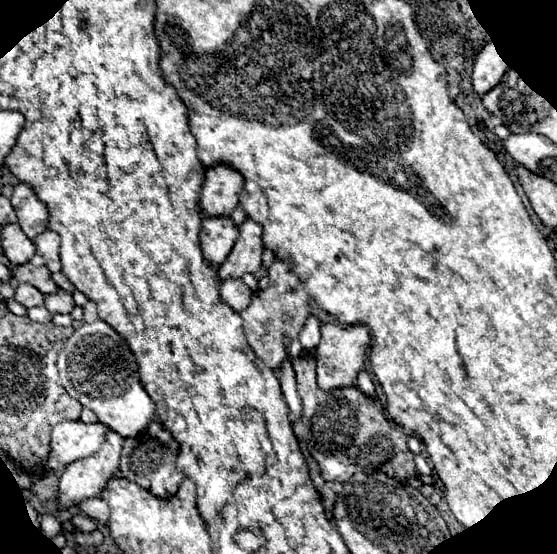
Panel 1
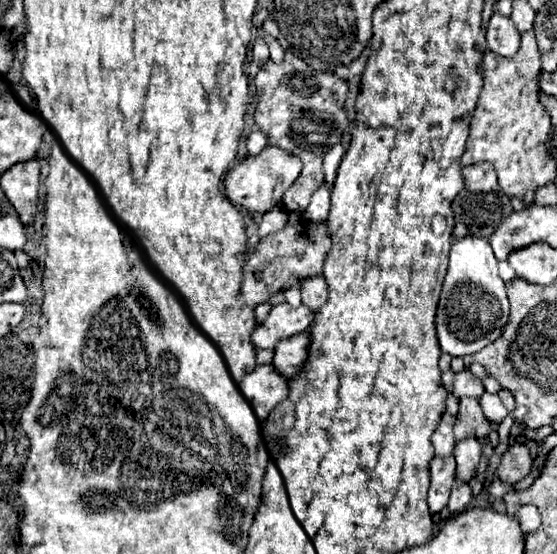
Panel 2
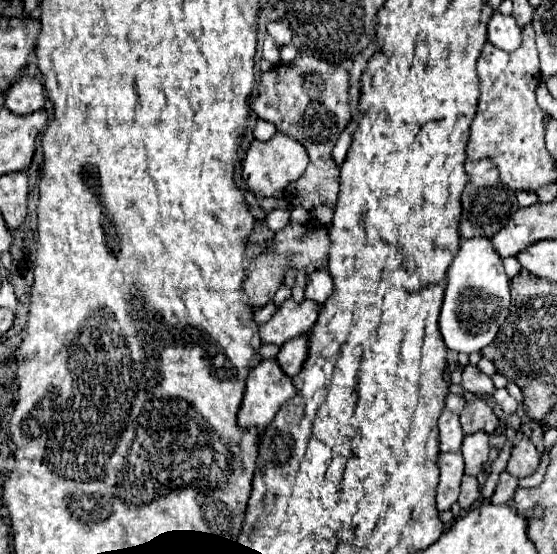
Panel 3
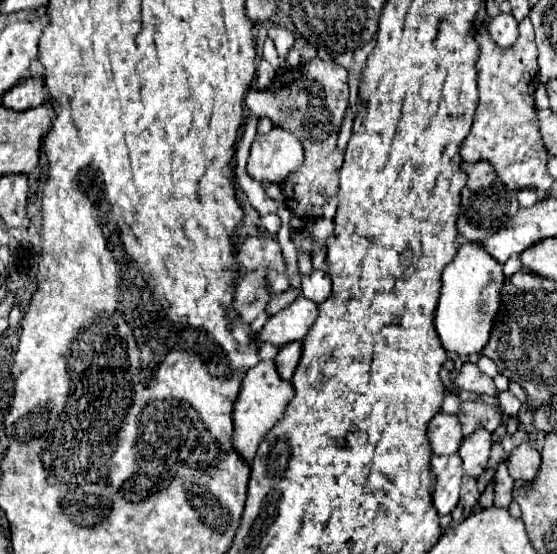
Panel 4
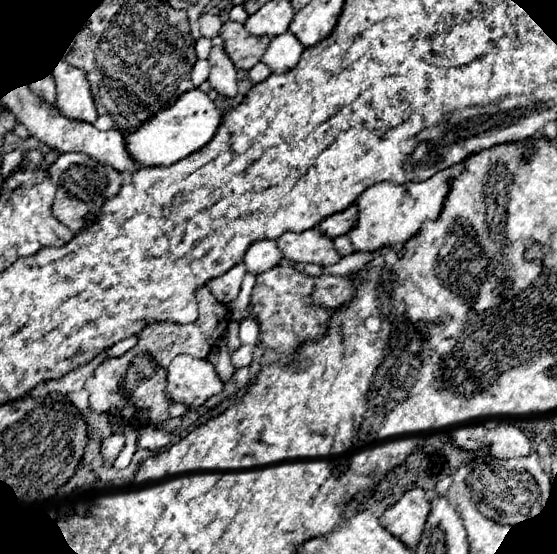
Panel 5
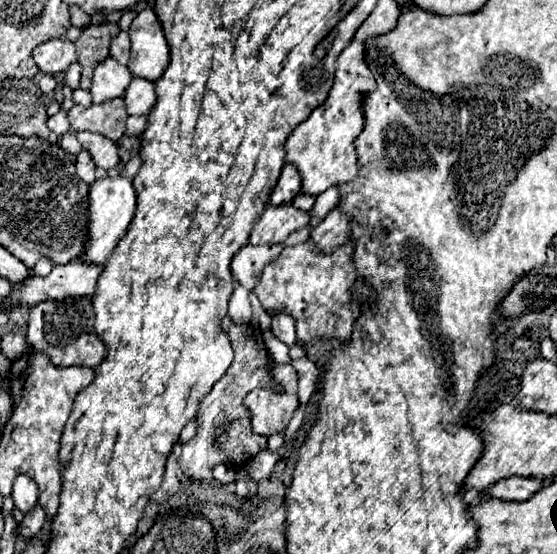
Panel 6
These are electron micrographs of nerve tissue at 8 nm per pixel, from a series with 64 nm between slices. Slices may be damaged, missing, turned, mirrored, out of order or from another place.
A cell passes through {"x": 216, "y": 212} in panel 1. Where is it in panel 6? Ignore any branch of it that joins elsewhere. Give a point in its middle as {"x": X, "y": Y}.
{"x": 322, "y": 148}

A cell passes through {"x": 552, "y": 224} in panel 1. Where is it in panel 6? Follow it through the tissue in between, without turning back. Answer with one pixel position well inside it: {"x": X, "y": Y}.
{"x": 541, "y": 391}

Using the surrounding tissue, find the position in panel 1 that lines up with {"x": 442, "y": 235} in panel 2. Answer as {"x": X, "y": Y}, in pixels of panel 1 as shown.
{"x": 165, "y": 412}

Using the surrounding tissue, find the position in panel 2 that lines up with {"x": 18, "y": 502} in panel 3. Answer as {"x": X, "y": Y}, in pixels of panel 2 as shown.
{"x": 24, "y": 498}

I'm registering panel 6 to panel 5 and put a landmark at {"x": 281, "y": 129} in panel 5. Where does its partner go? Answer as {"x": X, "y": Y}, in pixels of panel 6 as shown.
{"x": 182, "y": 157}

